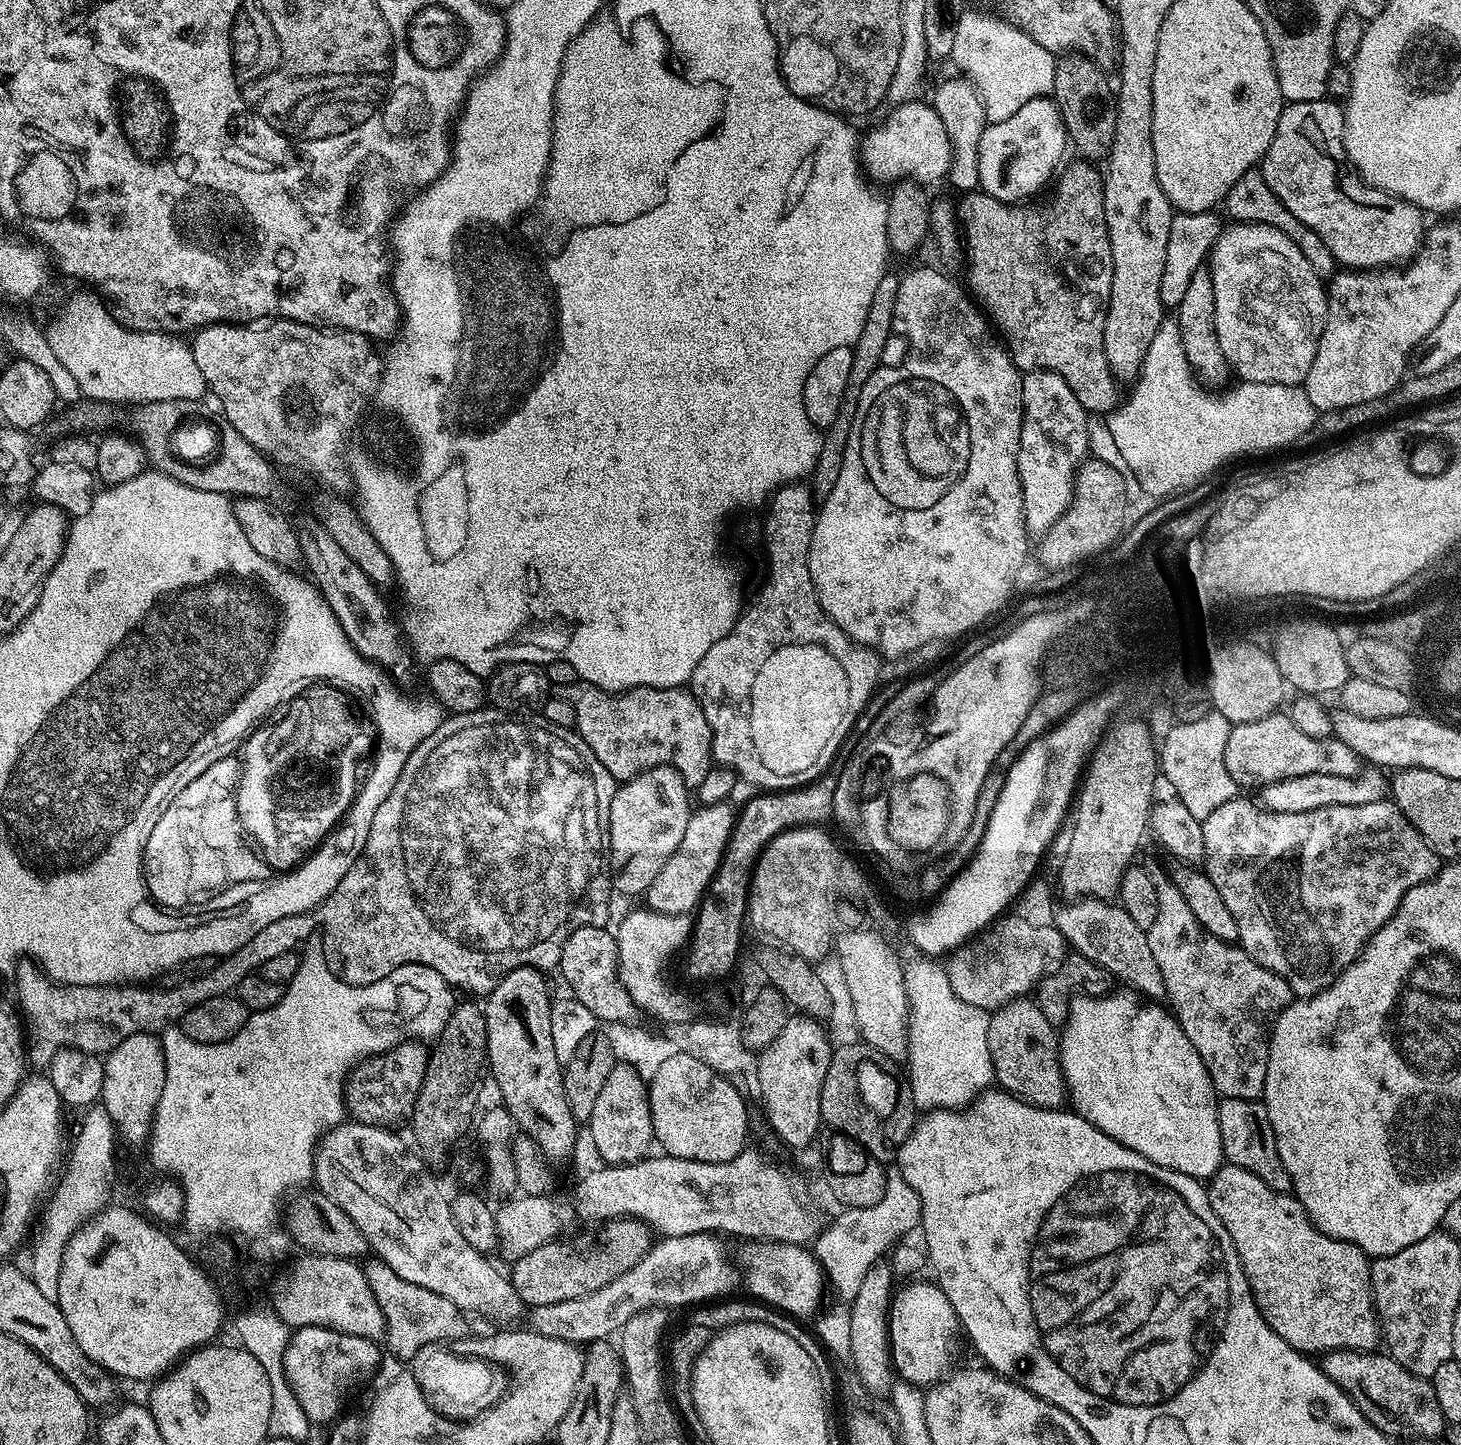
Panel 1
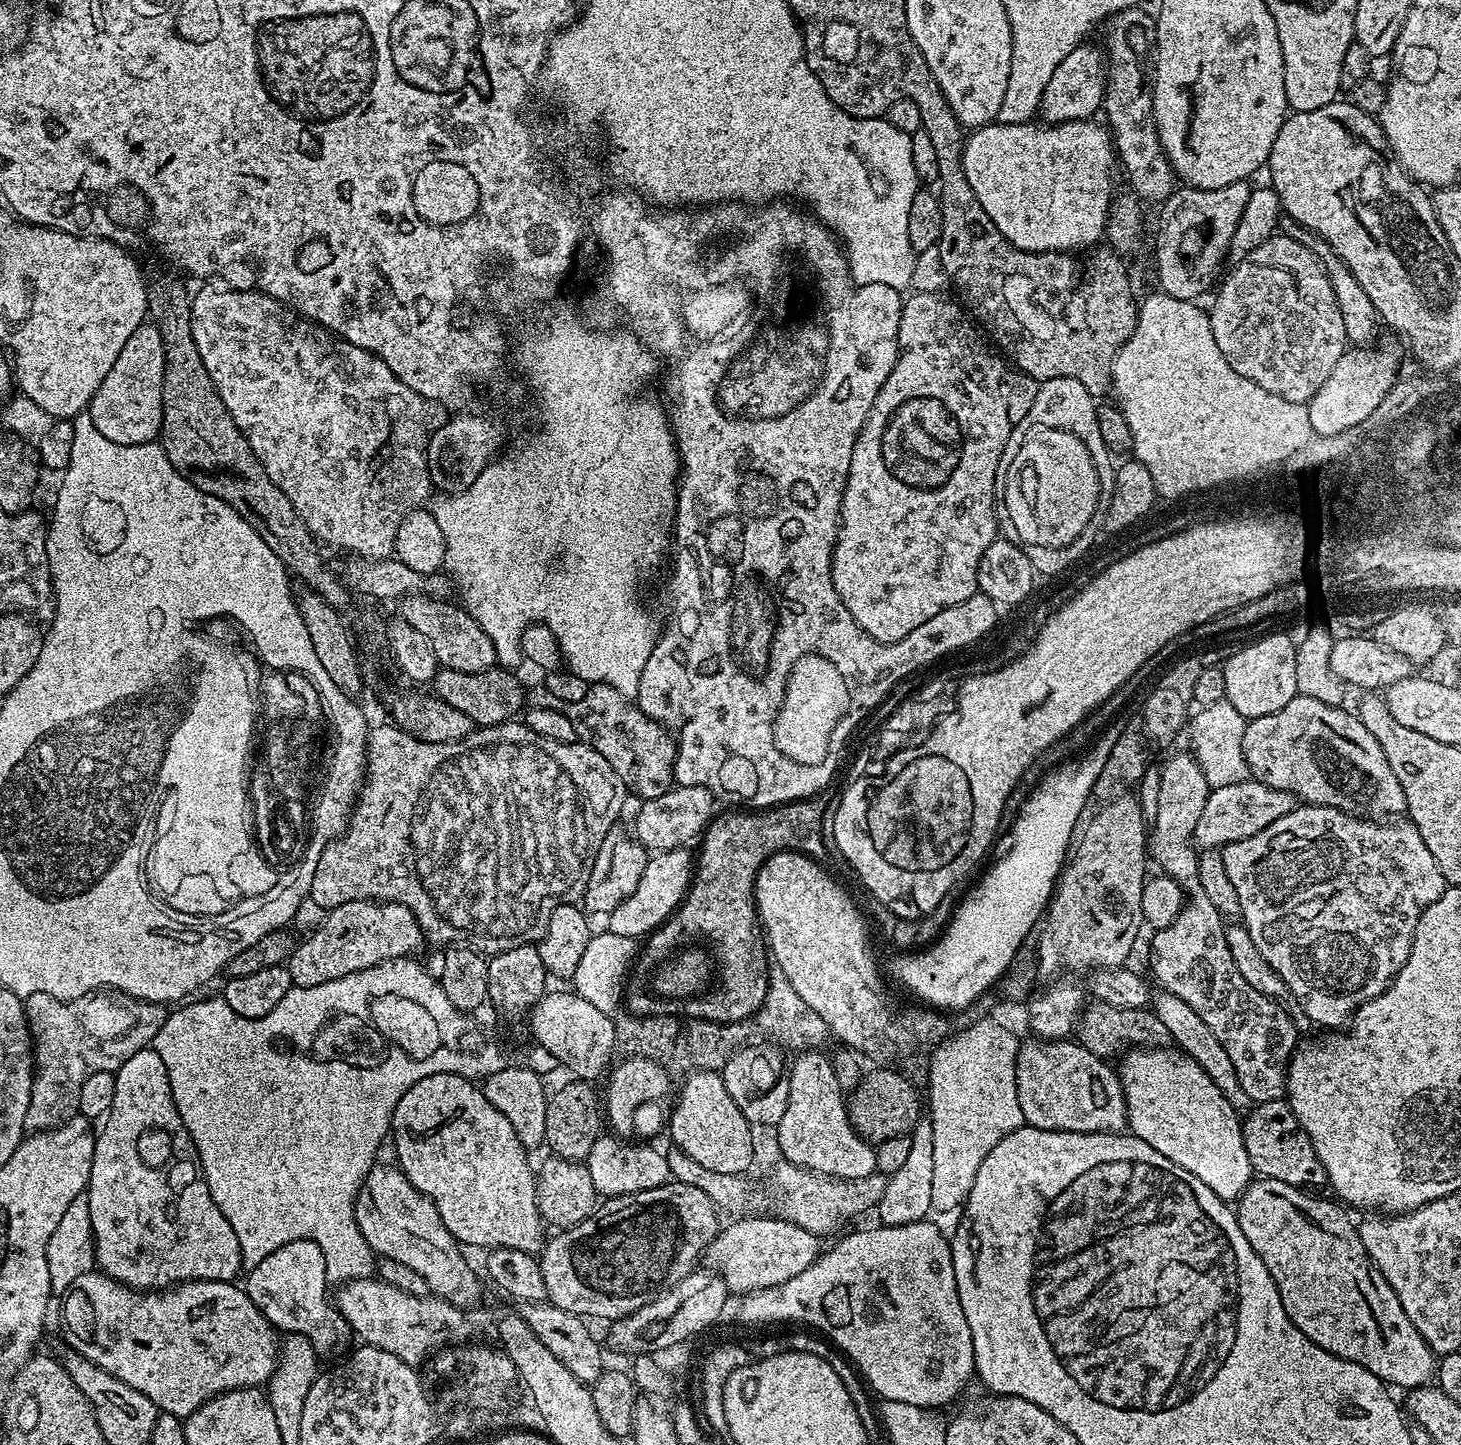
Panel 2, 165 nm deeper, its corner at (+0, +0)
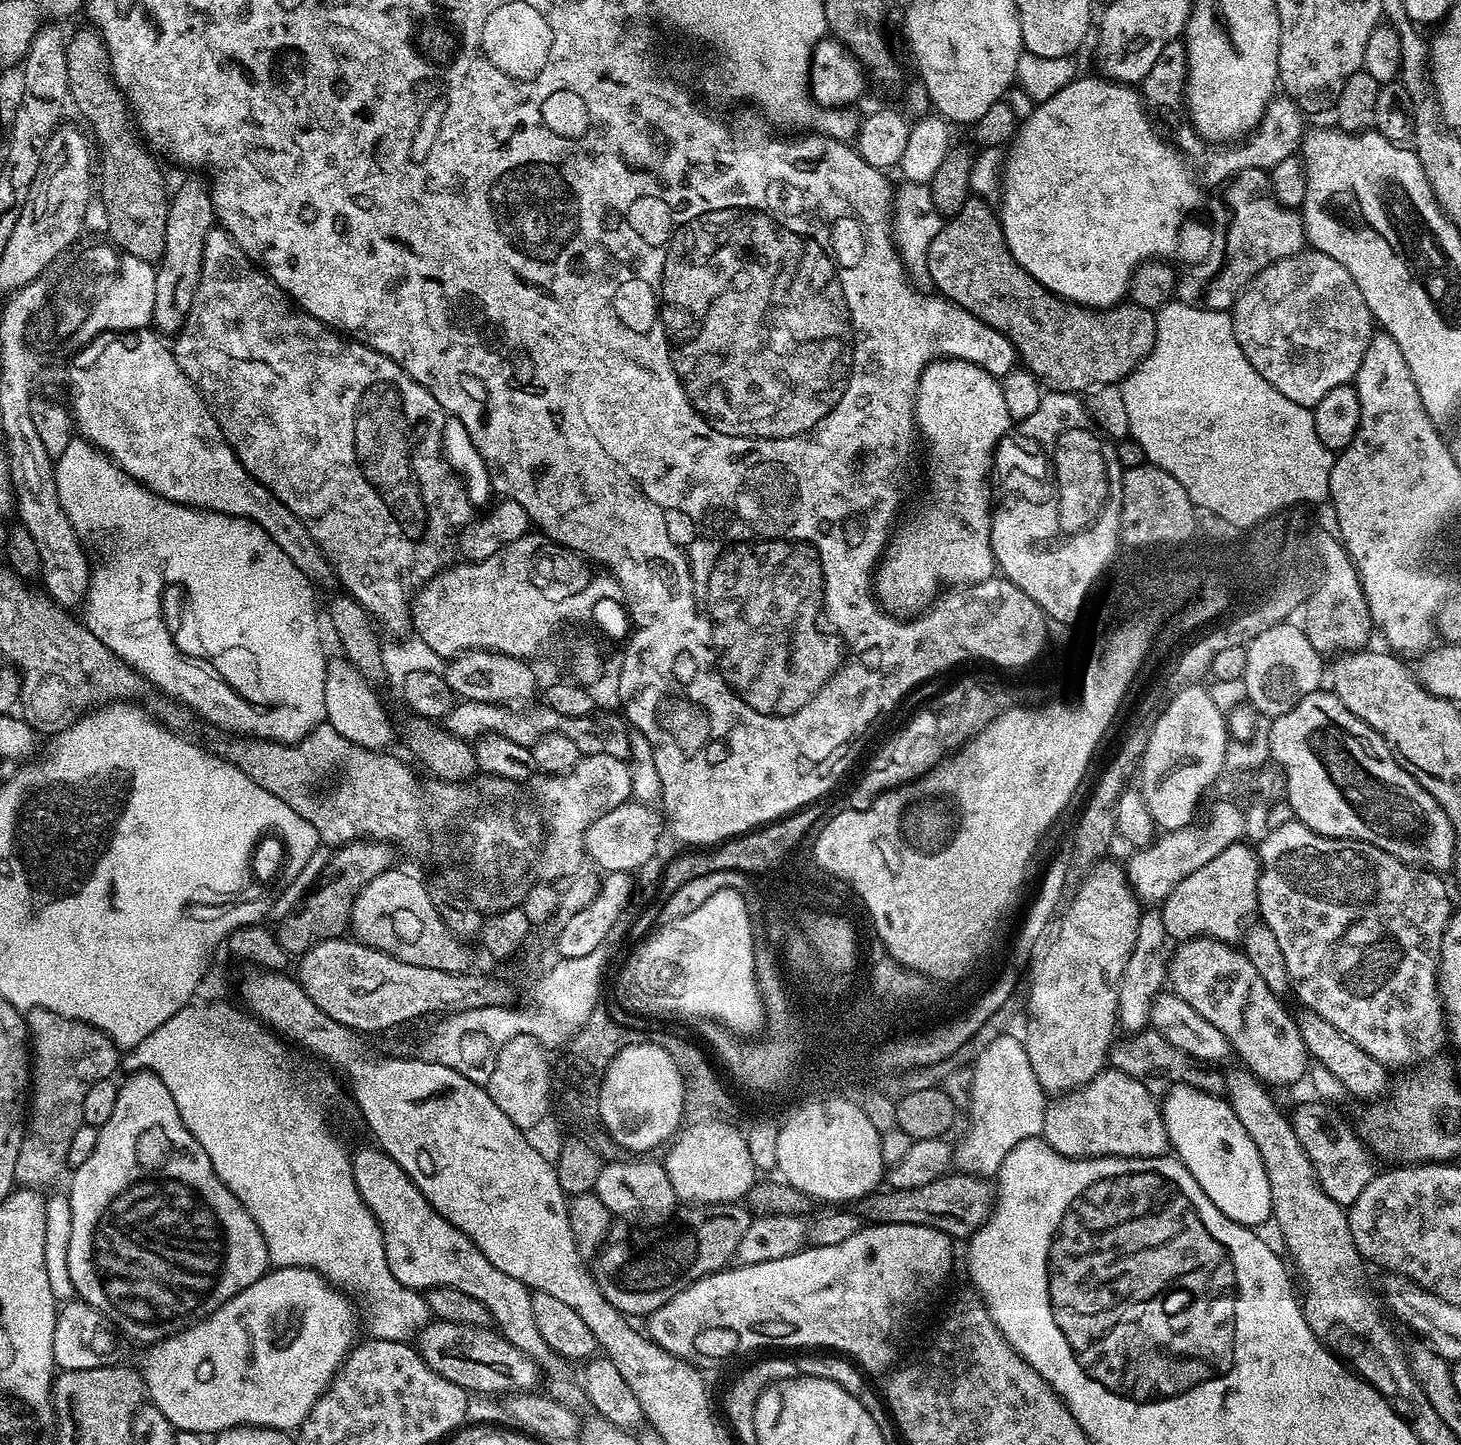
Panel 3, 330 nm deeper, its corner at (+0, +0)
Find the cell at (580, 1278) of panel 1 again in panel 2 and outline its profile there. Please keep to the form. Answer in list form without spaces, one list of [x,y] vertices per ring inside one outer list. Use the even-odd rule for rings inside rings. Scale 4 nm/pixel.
[[[675,1179],[667,1184],[658,1186],[654,1190],[642,1190],[633,1194],[633,1196],[617,1196],[609,1199],[605,1204],[608,1205],[605,1208],[603,1205],[599,1211],[590,1218],[580,1222],[578,1226],[557,1231],[555,1233],[556,1237],[553,1240],[551,1237],[545,1243],[538,1256],[542,1278],[546,1282],[547,1301],[575,1316],[583,1316],[585,1318],[593,1316],[596,1320],[604,1320],[603,1322],[621,1320],[626,1318],[626,1314],[634,1314],[634,1310],[642,1310],[642,1306],[646,1306],[654,1298],[658,1298],[662,1293],[670,1291],[674,1286],[678,1286],[678,1282],[682,1282],[682,1278],[686,1278],[691,1272],[697,1271],[699,1264],[696,1263],[699,1260],[701,1263],[702,1257],[707,1253],[708,1245],[714,1242],[714,1238],[719,1234],[722,1227],[722,1216],[714,1202],[697,1186],[690,1186]]]

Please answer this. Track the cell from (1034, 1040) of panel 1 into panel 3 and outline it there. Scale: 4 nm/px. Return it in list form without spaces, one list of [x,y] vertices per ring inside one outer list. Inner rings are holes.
[[[1111,1066],[1072,1092],[1055,1097],[1044,1110],[1044,1139],[1058,1154],[1075,1160],[1091,1156],[1162,1156],[1170,1145],[1161,1105],[1142,1082]]]

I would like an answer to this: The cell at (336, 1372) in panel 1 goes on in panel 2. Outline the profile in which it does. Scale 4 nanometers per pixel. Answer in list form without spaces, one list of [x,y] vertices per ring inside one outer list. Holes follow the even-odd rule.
[[[295,1239],[294,1242],[279,1247],[269,1257],[249,1269],[245,1278],[244,1289],[247,1296],[255,1305],[261,1307],[261,1312],[273,1327],[285,1333],[298,1332],[310,1339],[310,1344],[314,1347],[317,1356],[323,1359],[327,1360],[330,1356],[338,1358],[347,1353],[354,1333],[339,1309],[330,1303],[329,1297],[328,1300],[326,1298],[326,1290],[330,1288],[330,1281],[326,1274],[326,1258],[322,1248],[316,1242],[310,1242],[309,1239]]]

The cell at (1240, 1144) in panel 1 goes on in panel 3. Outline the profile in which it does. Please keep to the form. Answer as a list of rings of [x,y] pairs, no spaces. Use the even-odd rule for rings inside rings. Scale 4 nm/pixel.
[[[1319,1098],[1311,1099],[1290,1112],[1292,1129],[1294,1134],[1298,1134],[1298,1142],[1302,1142],[1302,1146],[1314,1166],[1314,1174],[1318,1178],[1322,1190],[1326,1190],[1326,1194],[1330,1194],[1330,1198],[1334,1198],[1334,1202],[1338,1202],[1342,1206],[1351,1206],[1358,1198],[1358,1194],[1362,1194],[1362,1190],[1366,1190],[1366,1186],[1376,1175],[1377,1161],[1368,1145],[1364,1143],[1359,1131],[1353,1125],[1351,1128],[1332,1109],[1335,1107],[1331,1103]]]

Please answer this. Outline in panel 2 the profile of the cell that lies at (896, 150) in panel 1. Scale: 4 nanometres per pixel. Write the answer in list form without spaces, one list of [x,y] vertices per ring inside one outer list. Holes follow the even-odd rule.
[[[1095,119],[1074,120],[1065,124],[1045,124],[1043,122],[1029,122],[1027,124],[1002,124],[993,122],[984,124],[975,129],[965,139],[960,149],[960,165],[966,174],[966,182],[970,182],[970,190],[974,190],[974,198],[982,202],[982,210],[998,226],[1000,231],[1008,241],[1016,248],[1021,248],[1027,252],[1066,252],[1075,253],[1075,248],[1088,248],[1101,243],[1105,235],[1105,228],[1108,225],[1108,214],[1114,203],[1114,191],[1112,192],[1112,171],[1118,168],[1118,155],[1112,141],[1111,131],[1103,123],[1095,124]]]

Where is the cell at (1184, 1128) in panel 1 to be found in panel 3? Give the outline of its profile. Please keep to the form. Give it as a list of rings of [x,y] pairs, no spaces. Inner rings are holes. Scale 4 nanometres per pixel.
[[[1176,1084],[1162,1096],[1162,1115],[1171,1151],[1202,1186],[1206,1198],[1239,1224],[1260,1226],[1272,1216],[1270,1182],[1258,1146],[1238,1122],[1234,1110],[1223,1095],[1211,1096],[1194,1086]]]

